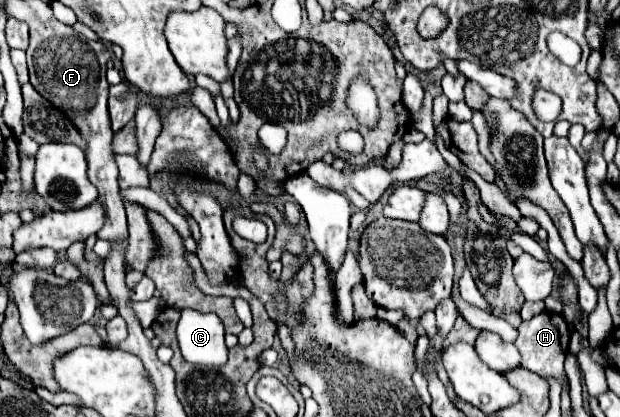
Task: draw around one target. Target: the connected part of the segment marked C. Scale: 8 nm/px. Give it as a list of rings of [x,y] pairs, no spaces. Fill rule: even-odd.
[[[184,309],[176,333],[182,357],[188,363],[204,367],[226,363],[228,347],[224,343],[224,325],[218,315]]]

